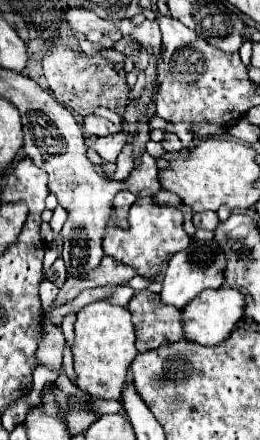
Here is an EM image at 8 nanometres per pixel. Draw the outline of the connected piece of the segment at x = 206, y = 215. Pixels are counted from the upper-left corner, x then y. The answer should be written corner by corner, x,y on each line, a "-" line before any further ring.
207,210
207,212
201,212
201,214
193,214
193,224
197,228
203,228
203,230
215,230
217,224
219,224
219,218
215,212

